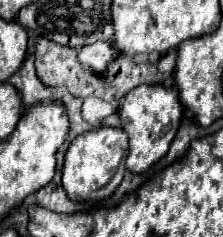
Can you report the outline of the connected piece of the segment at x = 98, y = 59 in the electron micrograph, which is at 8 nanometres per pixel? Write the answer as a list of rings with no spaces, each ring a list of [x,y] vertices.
[[[104,43],[104,45],[90,45],[90,47],[84,47],[78,51],[78,57],[80,57],[80,63],[90,67],[94,73],[102,75],[106,73],[110,61],[112,61],[112,45],[110,43]]]

